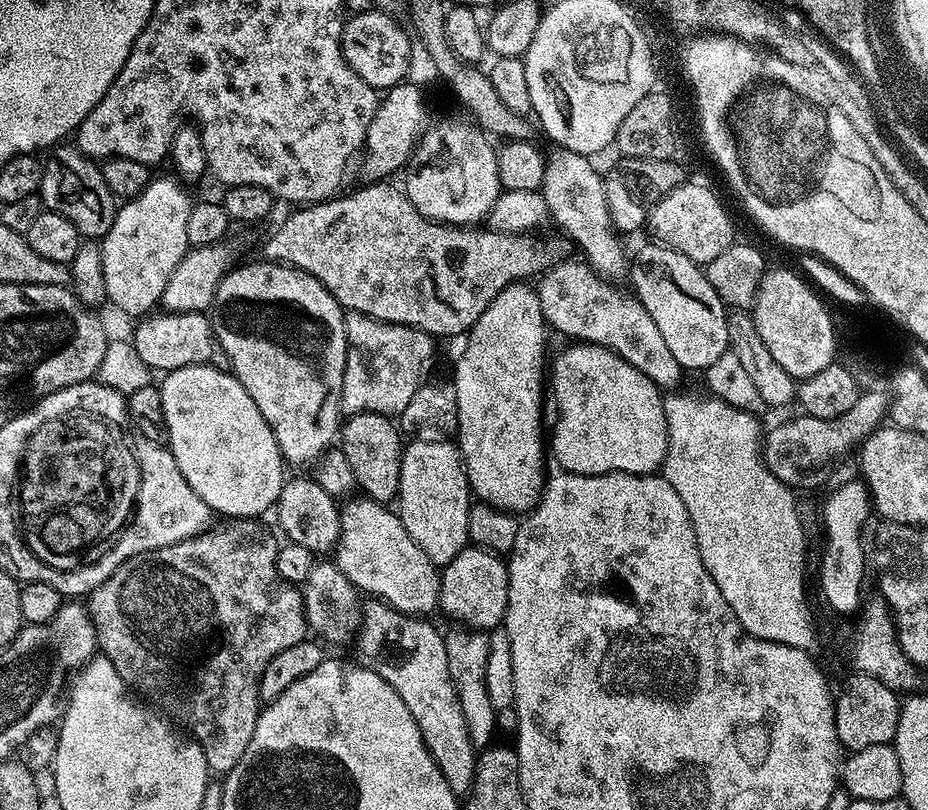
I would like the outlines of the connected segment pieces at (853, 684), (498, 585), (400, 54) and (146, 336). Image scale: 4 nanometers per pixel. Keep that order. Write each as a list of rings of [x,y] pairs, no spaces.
[[[863,674],[849,675],[844,689],[839,689],[836,702],[836,733],[841,749],[849,753],[866,750],[866,746],[892,744],[896,739],[901,697],[878,678]]]
[[[469,546],[462,549],[452,561],[443,565],[440,572],[439,611],[453,616],[456,622],[477,630],[491,630],[501,627],[508,605],[508,566],[497,553],[487,552],[485,548]]]
[[[379,10],[357,12],[344,21],[340,35],[340,49],[350,66],[371,88],[387,90],[401,83],[408,72],[408,59],[412,56],[412,44],[395,15]]]
[[[160,310],[141,319],[137,324],[140,325],[136,328],[134,343],[138,355],[141,356],[142,362],[146,362],[148,368],[157,373],[167,374],[182,366],[194,366],[195,364],[210,364],[213,368],[228,368],[226,350],[222,350],[212,321],[205,313]]]

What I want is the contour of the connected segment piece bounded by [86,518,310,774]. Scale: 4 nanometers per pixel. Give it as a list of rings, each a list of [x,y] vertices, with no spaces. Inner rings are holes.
[[[232,518],[220,523],[224,524],[217,523],[211,530],[189,540],[130,557],[125,564],[118,566],[118,570],[114,570],[110,578],[106,578],[106,582],[102,582],[102,586],[95,588],[86,600],[86,607],[96,627],[99,651],[112,663],[114,670],[118,670],[118,674],[129,689],[135,690],[141,697],[149,696],[144,697],[149,701],[156,700],[157,709],[163,710],[173,721],[183,725],[187,735],[196,740],[198,746],[202,746],[202,754],[206,754],[208,770],[212,774],[216,772],[227,774],[234,770],[238,758],[246,754],[246,746],[250,746],[250,738],[254,738],[254,726],[258,722],[262,707],[260,698],[262,670],[270,666],[270,658],[274,658],[274,654],[282,654],[286,646],[295,646],[297,642],[302,642],[310,632],[308,620],[304,616],[303,591],[297,585],[286,582],[286,578],[278,574],[276,565],[278,540],[275,540],[260,522],[252,518]]]

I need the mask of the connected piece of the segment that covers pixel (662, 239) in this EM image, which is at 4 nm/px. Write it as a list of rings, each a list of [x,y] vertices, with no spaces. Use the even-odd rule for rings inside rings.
[[[685,182],[670,190],[648,211],[646,228],[665,248],[686,254],[686,258],[701,266],[708,265],[734,243],[732,220],[723,202],[704,184]]]

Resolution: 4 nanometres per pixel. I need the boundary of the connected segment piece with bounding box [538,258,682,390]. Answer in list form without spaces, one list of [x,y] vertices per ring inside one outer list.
[[[575,259],[557,262],[543,273],[544,281],[538,284],[538,291],[545,325],[551,331],[553,328],[564,336],[572,336],[568,338],[573,341],[609,348],[630,362],[634,370],[642,370],[642,374],[662,390],[675,389],[682,375],[680,363],[670,354],[666,338],[662,338],[646,306],[642,306],[635,295],[619,292],[616,289],[619,287],[602,279],[587,262]]]

